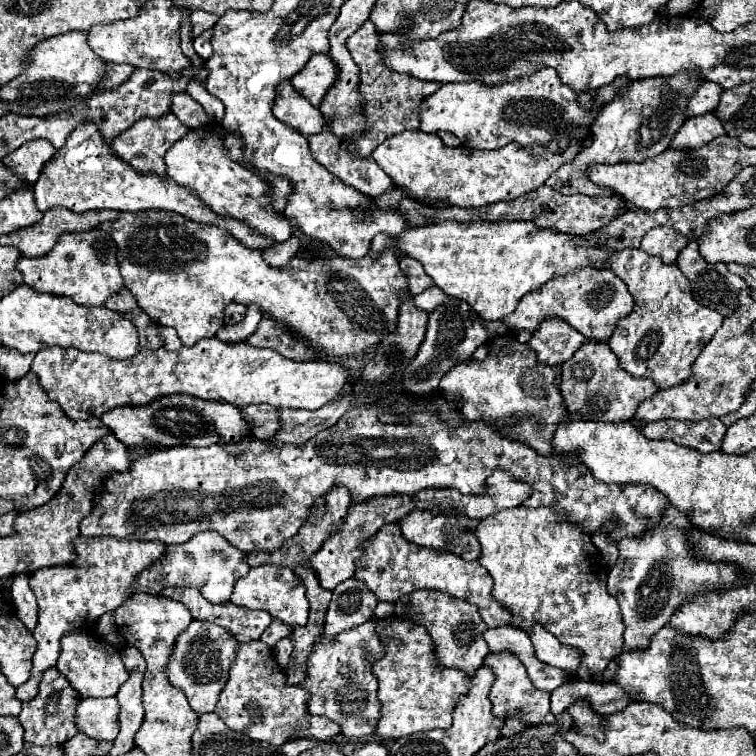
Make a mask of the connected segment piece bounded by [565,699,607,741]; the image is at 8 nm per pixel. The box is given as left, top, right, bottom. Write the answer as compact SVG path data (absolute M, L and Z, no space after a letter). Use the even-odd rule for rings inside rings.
M587 699L575 701L565 713L571 715L571 719L573 719L573 729L577 731L577 735L595 737L597 741L605 741L603 721L605 721L607 715L597 713Z

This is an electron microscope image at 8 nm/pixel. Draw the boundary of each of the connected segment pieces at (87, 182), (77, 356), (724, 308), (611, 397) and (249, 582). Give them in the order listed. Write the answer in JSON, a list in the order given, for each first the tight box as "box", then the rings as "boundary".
[{"box":[33,123,273,249],"boundary":[[[93,123],[77,127],[65,147],[51,157],[51,161],[43,167],[41,177],[37,179],[33,187],[35,195],[35,205],[43,213],[49,211],[51,207],[67,207],[75,213],[85,213],[91,209],[115,209],[115,211],[145,211],[145,209],[165,209],[165,211],[175,211],[183,217],[189,217],[191,221],[199,223],[217,223],[219,227],[227,229],[237,237],[241,243],[265,249],[273,245],[269,237],[261,237],[253,233],[247,225],[227,219],[227,217],[217,217],[207,205],[199,201],[195,193],[189,189],[175,185],[173,181],[161,179],[157,175],[139,175],[129,163],[125,163],[121,157],[113,153],[111,147],[105,145],[101,139],[97,127]]]},{"box":[31,337,351,421],"boundary":[[[217,337],[201,339],[193,347],[183,345],[177,351],[167,351],[163,347],[155,349],[155,351],[151,351],[151,349],[139,351],[131,359],[123,359],[123,361],[111,359],[101,353],[83,353],[77,349],[47,347],[35,355],[35,359],[31,363],[31,373],[37,375],[39,385],[45,389],[47,397],[57,401],[61,405],[61,409],[65,411],[65,415],[75,421],[89,419],[93,413],[97,413],[97,417],[101,417],[103,413],[107,413],[109,409],[119,407],[119,405],[147,405],[157,397],[181,395],[181,393],[187,393],[187,395],[193,395],[193,397],[199,397],[205,401],[231,403],[241,409],[255,405],[255,403],[269,403],[277,409],[289,407],[289,409],[315,411],[315,409],[327,405],[329,401],[337,399],[341,389],[351,383],[349,373],[337,363],[293,361],[273,349],[259,349],[259,347],[253,347],[247,343],[223,343]]]},{"box":[677,241,749,317],"boundary":[[[691,241],[677,257],[677,265],[679,269],[683,271],[683,275],[689,279],[691,283],[691,293],[693,293],[693,299],[699,301],[701,305],[709,307],[709,309],[715,309],[717,313],[721,313],[723,317],[729,317],[735,313],[735,309],[739,307],[739,293],[749,289],[749,285],[739,277],[739,275],[733,275],[725,265],[721,263],[715,263],[713,267],[709,267],[709,263],[699,255],[697,251],[697,243]]]},{"box":[561,341,657,423],"boundary":[[[589,341],[581,345],[575,355],[561,365],[561,395],[569,413],[581,413],[583,419],[603,423],[629,421],[641,401],[651,397],[657,387],[645,377],[633,377],[619,367],[615,353],[607,343]]]},{"box":[231,565,309,625],"boundary":[[[273,565],[255,567],[245,577],[237,579],[231,603],[241,605],[241,607],[249,607],[249,609],[263,609],[271,617],[281,619],[287,625],[305,625],[307,613],[309,613],[309,601],[305,597],[303,583],[295,577],[295,573],[291,569],[273,567]]]}]

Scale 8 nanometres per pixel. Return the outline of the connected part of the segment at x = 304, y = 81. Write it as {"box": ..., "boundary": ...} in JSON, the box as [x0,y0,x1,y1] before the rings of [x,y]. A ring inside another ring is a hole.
{"box":[291,53,339,107],"boundary":[[[317,53],[309,59],[305,69],[293,77],[291,85],[313,105],[319,107],[323,97],[339,79],[339,67],[327,53]]]}

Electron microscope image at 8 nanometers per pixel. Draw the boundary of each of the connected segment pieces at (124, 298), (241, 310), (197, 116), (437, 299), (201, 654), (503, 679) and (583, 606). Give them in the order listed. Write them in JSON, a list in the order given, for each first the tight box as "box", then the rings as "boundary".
[{"box":[105,287,139,313],"boundary":[[[123,287],[123,293],[121,295],[117,295],[117,297],[111,297],[111,301],[109,303],[105,303],[109,309],[113,309],[113,311],[119,311],[119,313],[131,313],[131,311],[135,311],[135,309],[139,309],[139,303],[137,303],[137,299]]]},{"box":[225,303,247,325],"boundary":[[[239,303],[227,305],[227,309],[225,309],[225,325],[239,323],[239,321],[245,317],[245,311],[247,311],[245,305],[239,305]]]},{"box":[171,93,209,129],"boundary":[[[173,93],[171,95],[171,111],[189,129],[203,127],[209,121],[205,109],[197,101],[193,101],[187,93]]]},{"box":[413,287,447,313],"boundary":[[[431,287],[431,289],[425,289],[421,295],[417,295],[413,301],[417,305],[417,309],[425,311],[425,313],[431,313],[435,307],[439,307],[443,301],[447,299],[445,291],[441,291],[439,287]]]},{"box":[165,621,237,715],"boundary":[[[191,621],[191,625],[177,637],[165,673],[169,681],[185,693],[195,713],[201,715],[215,709],[219,689],[221,685],[225,685],[229,677],[229,667],[235,657],[235,647],[237,647],[235,637],[227,629],[213,625],[209,621]]]},{"box":[485,653,557,727],"boundary":[[[491,653],[491,655],[487,655],[485,663],[491,663],[493,673],[495,673],[495,683],[489,691],[489,701],[493,703],[493,715],[497,719],[515,717],[523,725],[531,725],[531,727],[553,725],[557,721],[549,709],[549,693],[533,687],[531,679],[527,677],[525,665],[517,657],[513,657],[511,653]]]},{"box":[477,507,623,681],"boundary":[[[511,507],[493,513],[479,521],[477,539],[481,545],[481,557],[477,559],[493,577],[493,597],[509,607],[513,615],[523,623],[515,625],[525,631],[533,623],[541,623],[549,633],[553,633],[563,645],[577,647],[585,653],[577,677],[583,681],[601,681],[601,671],[605,665],[623,649],[623,621],[617,599],[607,591],[607,571],[599,563],[599,553],[591,543],[591,537],[583,533],[577,525],[561,519],[553,509],[525,509]]]}]

